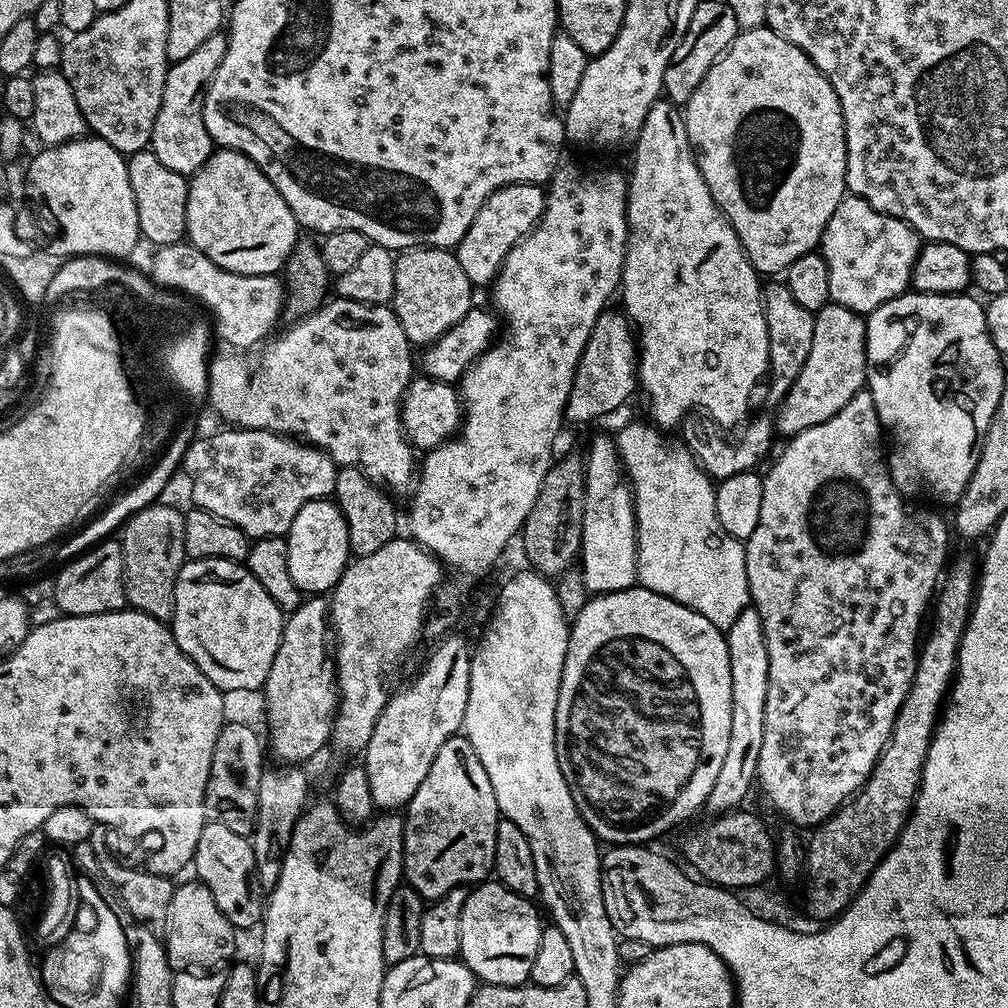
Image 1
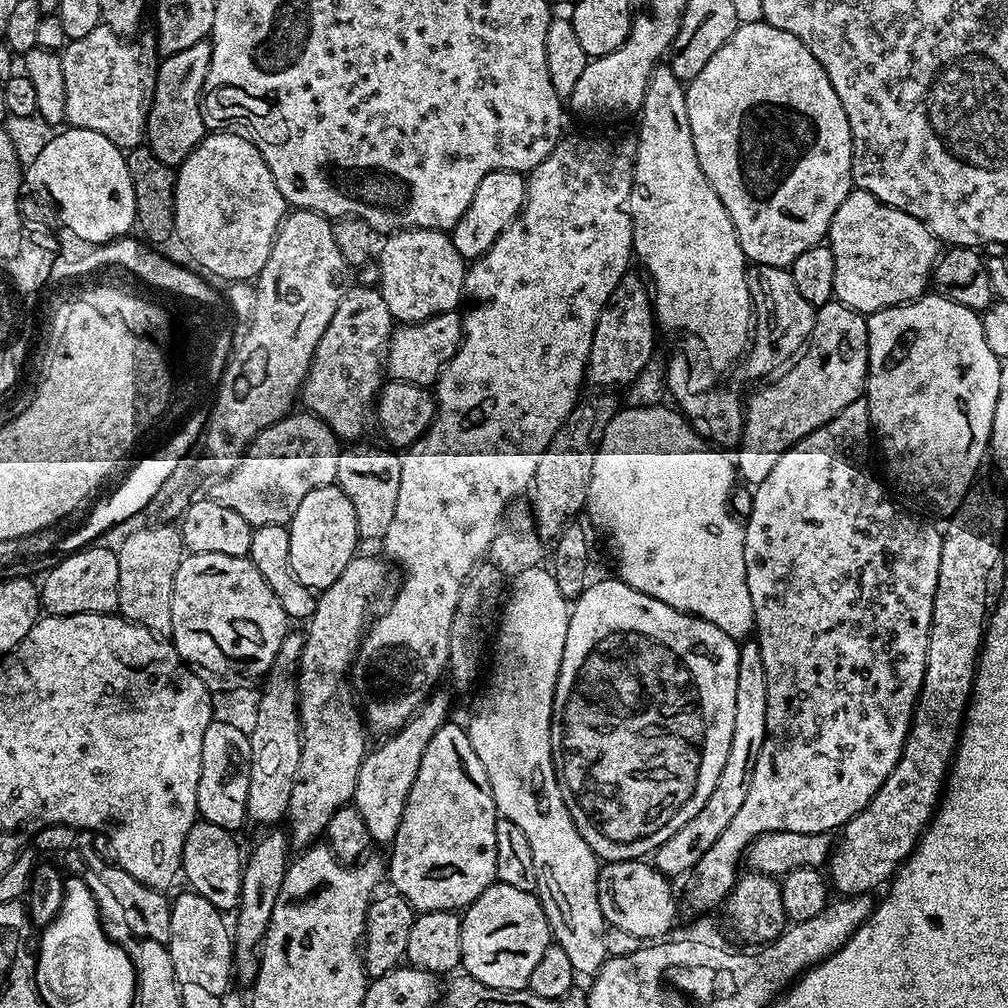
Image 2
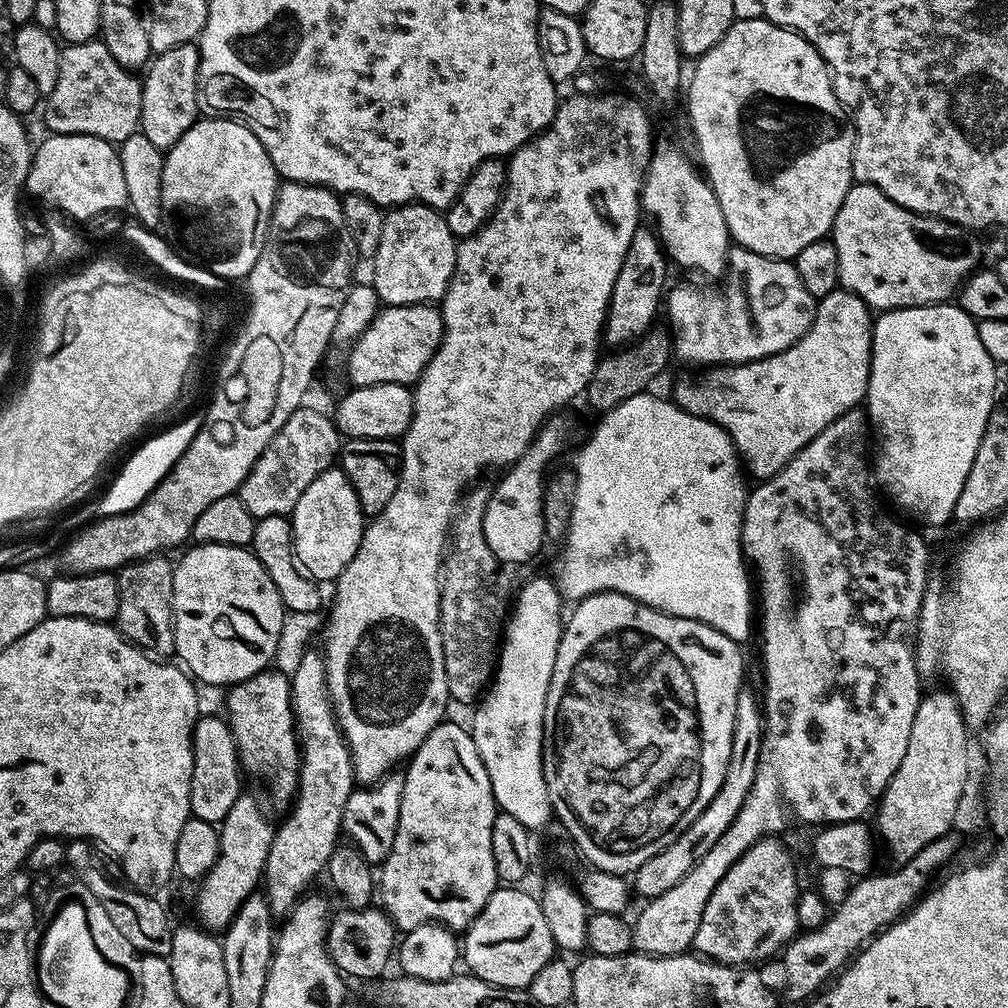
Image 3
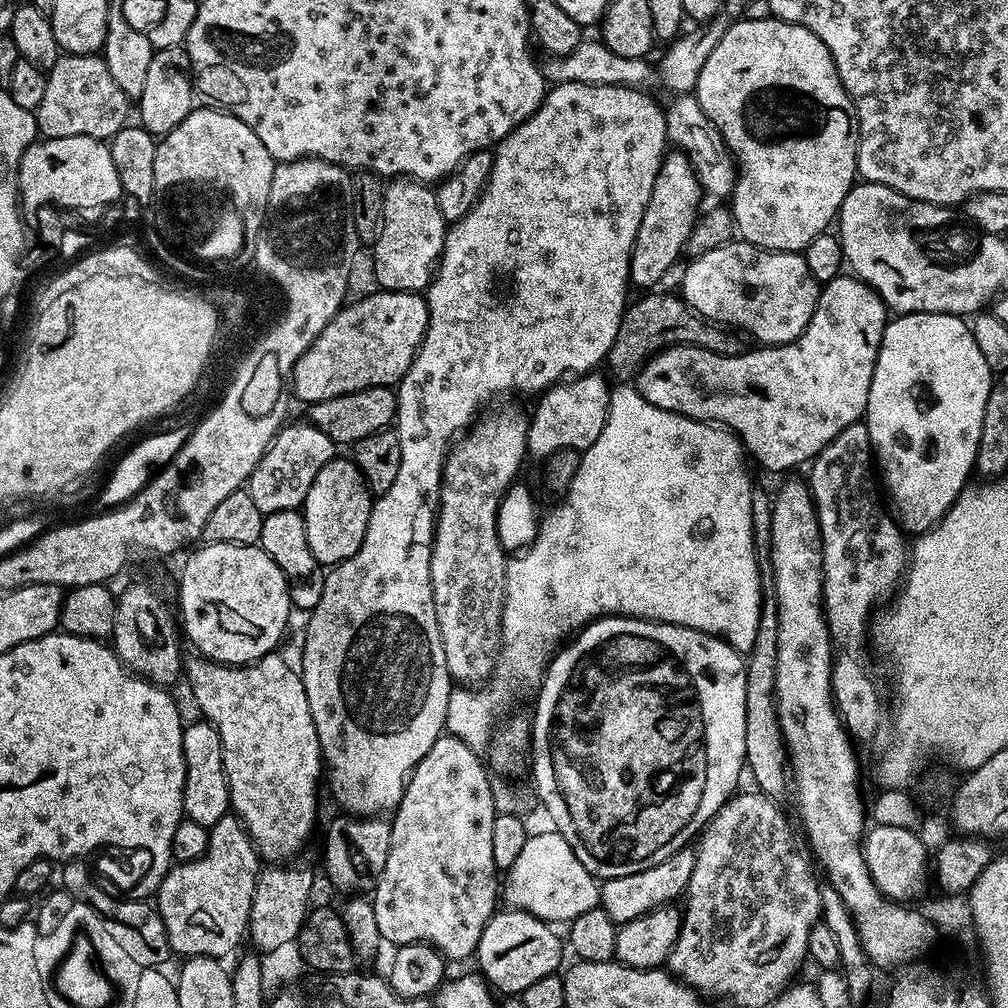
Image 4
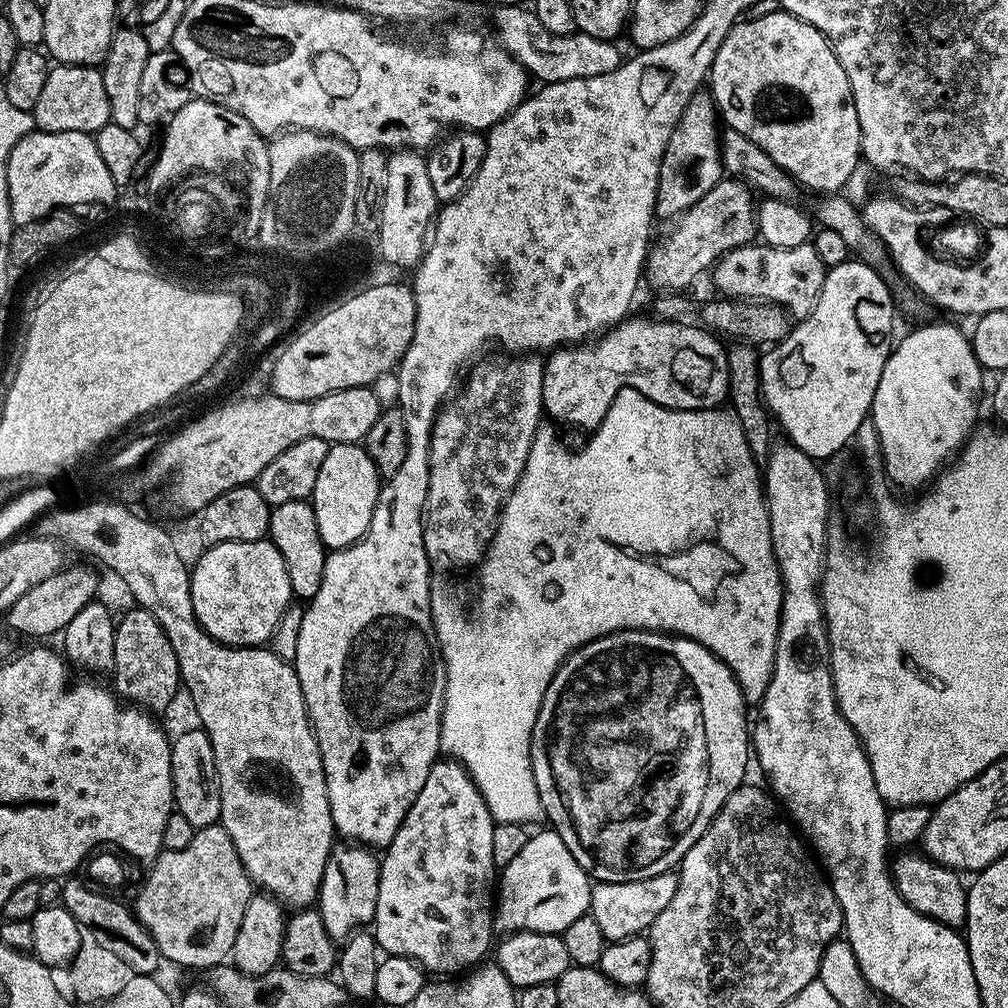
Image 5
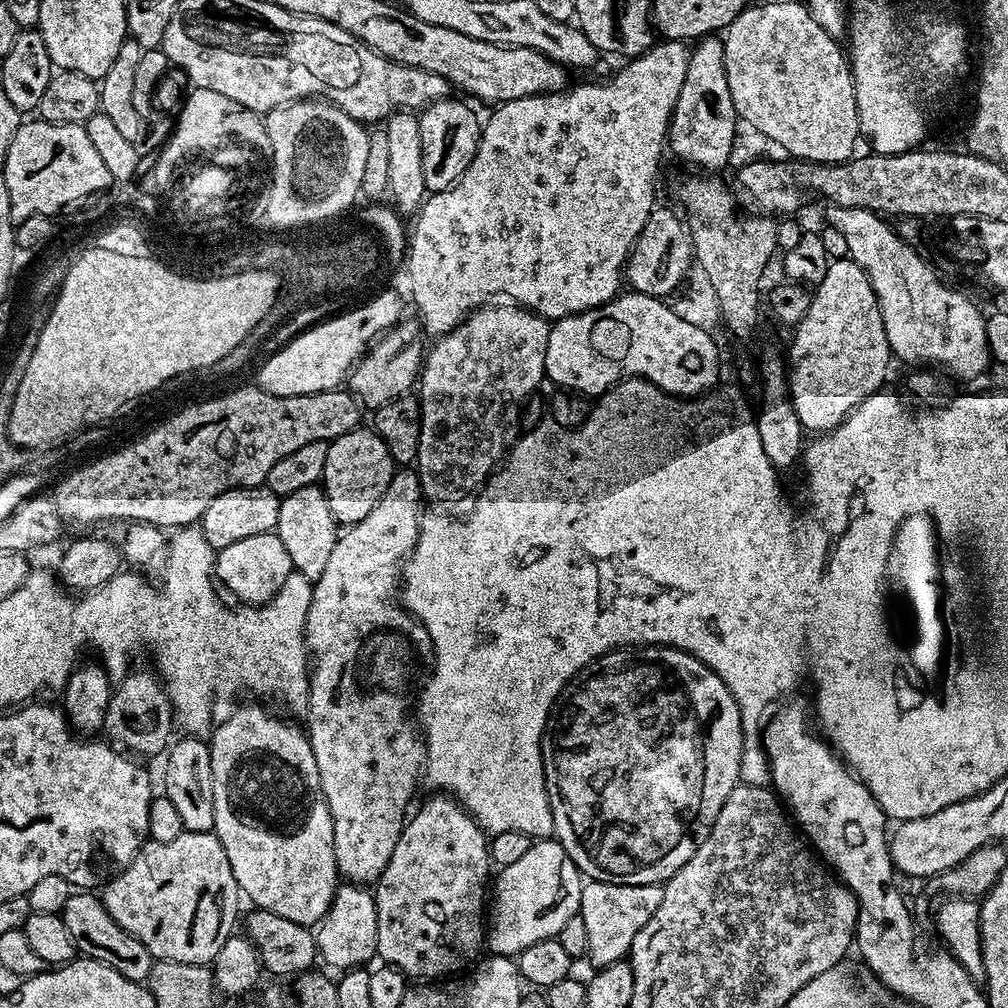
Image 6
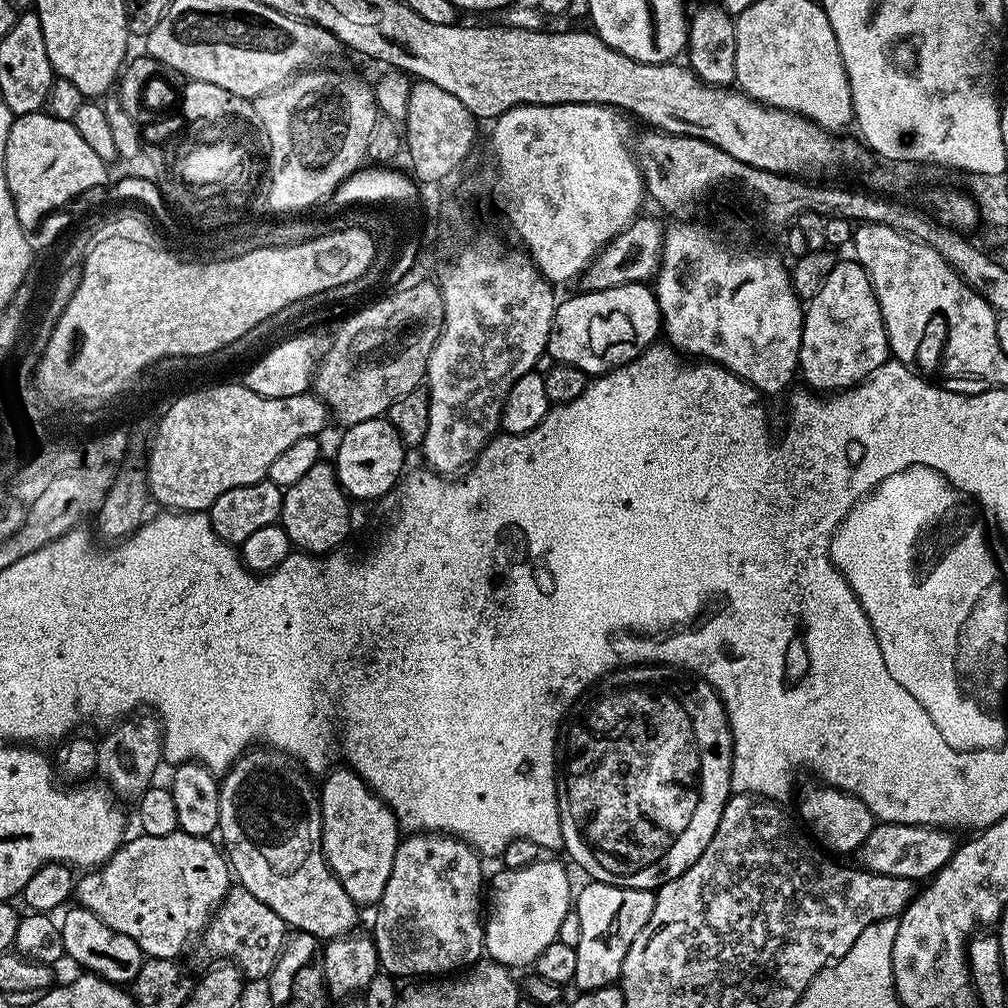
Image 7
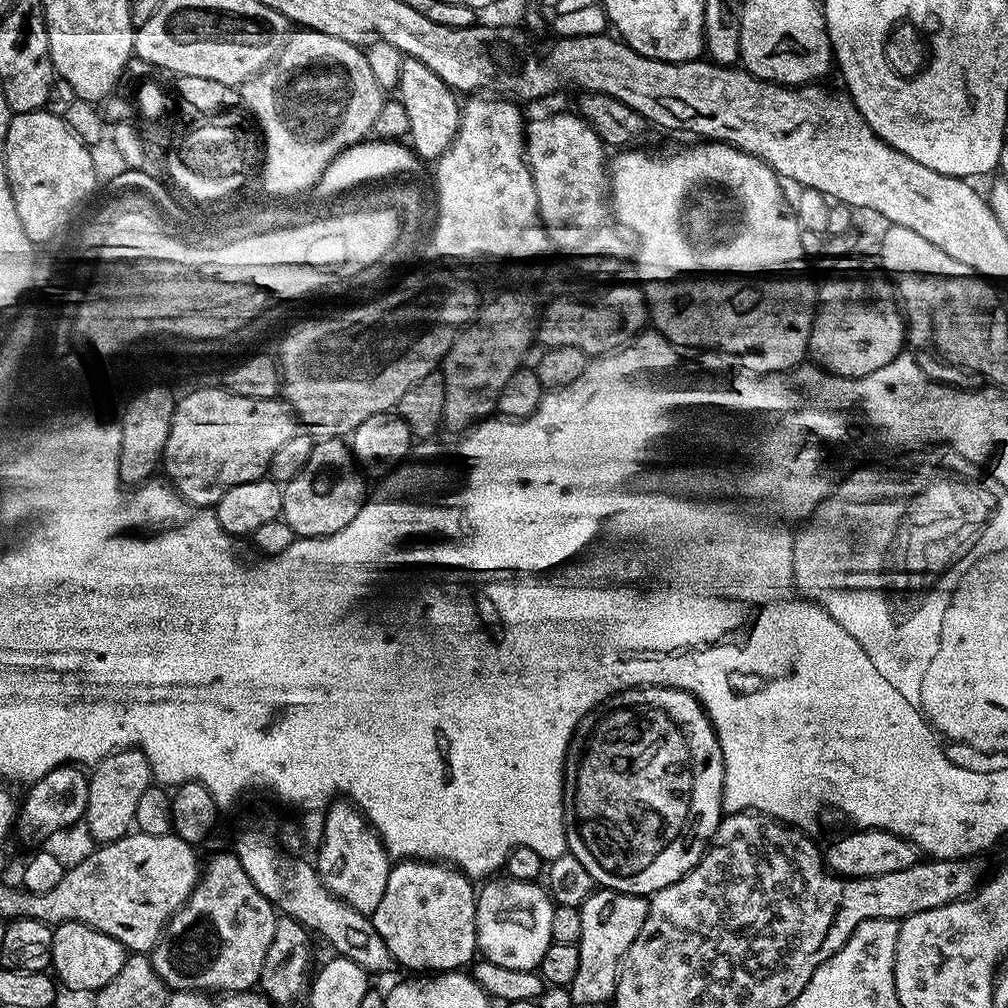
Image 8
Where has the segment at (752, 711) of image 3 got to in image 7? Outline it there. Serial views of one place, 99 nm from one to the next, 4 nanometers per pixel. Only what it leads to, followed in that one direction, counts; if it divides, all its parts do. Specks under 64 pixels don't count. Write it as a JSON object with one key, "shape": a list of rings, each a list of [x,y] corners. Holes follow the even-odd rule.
{"shape":[[[588,882],[584,889],[577,891],[574,896],[574,911],[578,914],[578,923],[582,925],[582,934],[578,938],[576,953],[578,963],[574,969],[572,984],[580,992],[593,992],[599,988],[611,988],[619,981],[622,962],[626,962],[626,950],[630,950],[630,945],[634,938],[650,922],[650,914],[654,914],[654,902],[656,901],[655,891],[647,888],[623,888],[613,884],[597,884]]]}

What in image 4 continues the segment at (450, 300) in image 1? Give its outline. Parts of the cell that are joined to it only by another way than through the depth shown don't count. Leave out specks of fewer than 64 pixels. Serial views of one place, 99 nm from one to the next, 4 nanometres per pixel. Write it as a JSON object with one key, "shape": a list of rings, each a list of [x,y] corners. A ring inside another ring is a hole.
{"shape":[[[393,179],[384,189],[382,234],[378,234],[378,242],[374,245],[377,285],[386,292],[423,293],[436,274],[447,233],[448,225],[438,211],[435,191],[419,180]]]}

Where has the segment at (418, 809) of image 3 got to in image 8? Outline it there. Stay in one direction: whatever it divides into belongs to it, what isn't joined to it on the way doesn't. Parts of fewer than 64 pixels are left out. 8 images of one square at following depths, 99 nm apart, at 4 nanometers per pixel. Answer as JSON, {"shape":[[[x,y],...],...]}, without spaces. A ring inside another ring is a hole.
{"shape":[[[401,860],[393,863],[388,870],[388,881],[386,890],[382,894],[382,902],[378,902],[378,910],[370,914],[370,919],[374,930],[382,934],[382,942],[386,942],[386,950],[390,950],[393,961],[404,968],[409,968],[412,974],[439,974],[441,972],[455,972],[473,963],[478,949],[476,944],[475,910],[477,889],[472,889],[473,881],[465,876],[459,868],[453,868],[443,862],[433,862],[431,860]]]}

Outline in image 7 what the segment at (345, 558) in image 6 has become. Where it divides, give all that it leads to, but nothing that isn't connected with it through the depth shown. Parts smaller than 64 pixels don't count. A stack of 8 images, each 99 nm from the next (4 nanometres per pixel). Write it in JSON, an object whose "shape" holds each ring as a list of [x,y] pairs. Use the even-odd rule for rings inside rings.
{"shape":[[[347,766],[333,767],[323,777],[324,785],[318,788],[320,798],[320,845],[324,851],[330,870],[342,882],[342,890],[350,894],[352,901],[358,906],[375,906],[382,898],[382,890],[386,890],[386,882],[390,878],[390,870],[394,866],[396,847],[402,839],[402,829],[396,823],[396,815],[384,805],[383,800],[365,784],[361,776],[356,775]]]}

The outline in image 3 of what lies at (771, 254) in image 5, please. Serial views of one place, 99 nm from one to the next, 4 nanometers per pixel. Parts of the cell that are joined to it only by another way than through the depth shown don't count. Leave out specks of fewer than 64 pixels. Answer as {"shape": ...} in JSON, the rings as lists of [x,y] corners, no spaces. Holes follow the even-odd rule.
{"shape":[[[739,246],[729,247],[728,250],[728,267],[722,277],[724,289],[721,292],[703,292],[696,284],[676,284],[673,283],[666,292],[666,312],[668,308],[668,320],[672,323],[670,327],[670,335],[674,341],[674,356],[678,361],[684,364],[708,364],[704,366],[727,366],[729,364],[749,364],[755,360],[761,360],[767,356],[778,354],[782,350],[786,350],[790,346],[794,346],[802,339],[810,330],[810,326],[816,317],[817,299],[810,294],[810,290],[806,290],[806,286],[802,286],[802,278],[798,278],[798,270],[792,260],[779,260],[773,256],[763,256],[762,254],[754,254],[754,250],[746,250]]]}

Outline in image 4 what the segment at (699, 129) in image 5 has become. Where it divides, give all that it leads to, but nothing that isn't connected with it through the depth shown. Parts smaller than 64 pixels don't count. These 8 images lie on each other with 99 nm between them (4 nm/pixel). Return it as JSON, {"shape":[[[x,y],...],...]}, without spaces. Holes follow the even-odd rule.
{"shape":[[[679,150],[669,151],[660,163],[658,178],[654,178],[654,190],[650,194],[650,202],[646,202],[642,222],[638,222],[628,275],[635,287],[637,284],[640,290],[655,289],[659,285],[656,283],[675,266],[676,259],[685,255],[688,239],[692,237],[693,227],[701,211],[700,196],[702,187],[690,161]]]}

